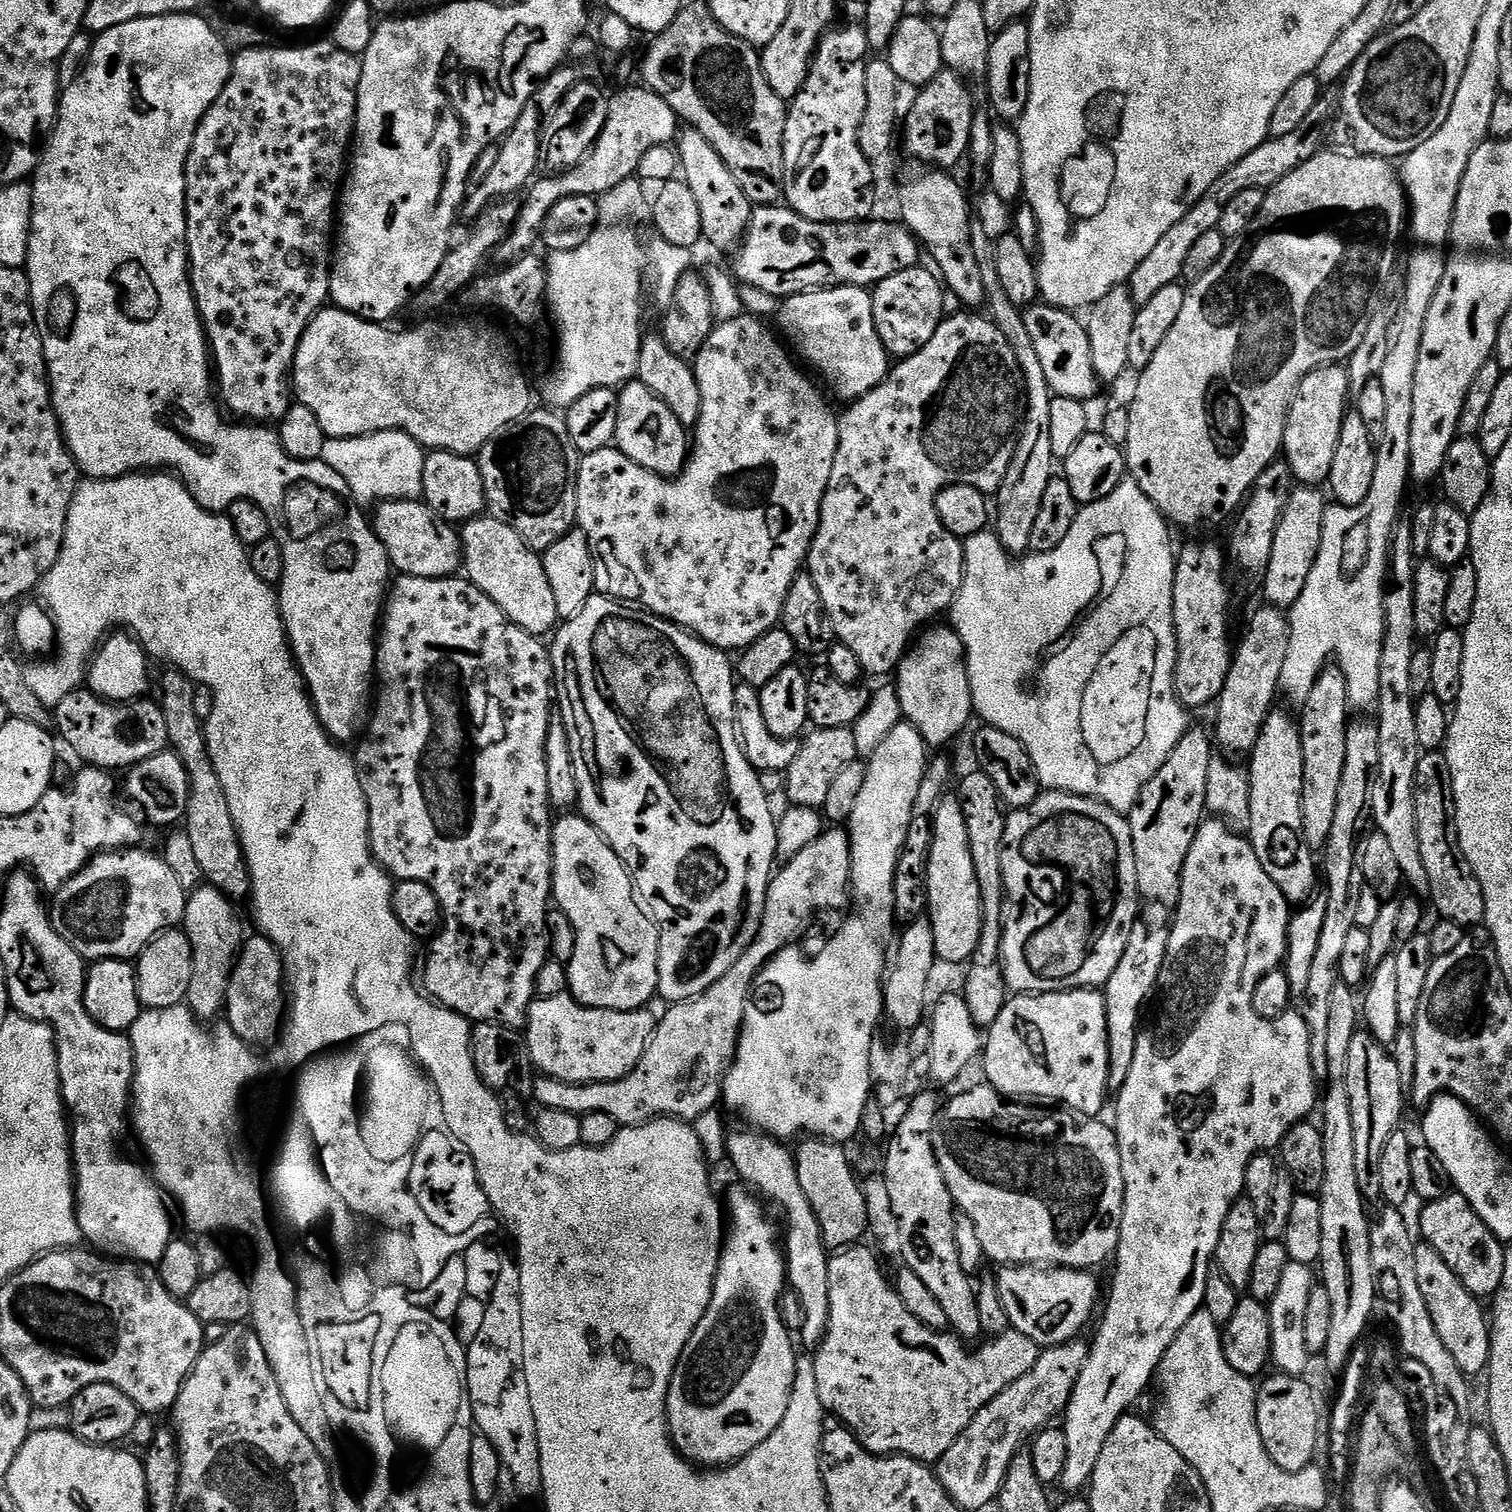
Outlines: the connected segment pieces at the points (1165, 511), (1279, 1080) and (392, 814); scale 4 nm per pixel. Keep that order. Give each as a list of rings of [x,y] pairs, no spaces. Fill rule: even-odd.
[[[1321,150],[1310,162],[1298,166],[1294,174],[1286,174],[1282,182],[1264,193],[1262,210],[1258,210],[1258,218],[1250,222],[1250,230],[1237,240],[1227,241],[1224,245],[1222,258],[1202,274],[1202,278],[1191,281],[1184,293],[1182,310],[1174,327],[1162,346],[1154,353],[1150,366],[1139,373],[1136,393],[1132,396],[1132,404],[1128,408],[1130,414],[1130,438],[1126,445],[1126,472],[1131,479],[1154,502],[1154,506],[1169,525],[1180,528],[1208,528],[1211,524],[1220,524],[1228,515],[1231,517],[1245,503],[1246,497],[1258,482],[1258,478],[1271,466],[1277,463],[1284,446],[1286,418],[1296,396],[1298,386],[1314,370],[1326,367],[1327,364],[1340,364],[1362,346],[1362,338],[1366,338],[1366,330],[1374,318],[1372,307],[1376,304],[1376,295],[1384,284],[1384,276],[1392,272],[1396,264],[1396,247],[1400,244],[1400,235],[1405,235],[1406,221],[1410,216],[1410,205],[1406,199],[1401,177],[1391,168],[1389,161],[1383,156],[1362,156],[1349,154],[1344,150],[1328,152]]]
[[[1208,818],[1201,823],[1196,830],[1196,837],[1194,838],[1194,846],[1190,846],[1190,854],[1186,854],[1186,862],[1182,866],[1182,878],[1180,879],[1180,891],[1178,893],[1176,908],[1174,904],[1174,919],[1172,922],[1172,933],[1170,934],[1170,942],[1166,950],[1166,958],[1164,959],[1164,973],[1160,976],[1160,984],[1162,991],[1160,996],[1160,1009],[1156,1012],[1156,1021],[1152,1025],[1145,1027],[1141,1031],[1140,1037],[1136,1039],[1136,1049],[1134,1050],[1134,1066],[1130,1066],[1130,1075],[1126,1077],[1126,1082],[1118,1090],[1120,1096],[1116,1100],[1116,1124],[1114,1123],[1114,1131],[1116,1134],[1116,1141],[1118,1142],[1118,1154],[1122,1154],[1122,1178],[1124,1179],[1124,1209],[1122,1210],[1122,1226],[1120,1227],[1120,1237],[1118,1238],[1118,1246],[1114,1253],[1114,1265],[1116,1270],[1112,1276],[1112,1294],[1107,1295],[1106,1304],[1108,1300],[1108,1309],[1104,1312],[1104,1318],[1100,1322],[1100,1329],[1096,1332],[1096,1338],[1092,1338],[1088,1350],[1088,1357],[1082,1366],[1082,1374],[1078,1374],[1074,1390],[1070,1394],[1067,1406],[1064,1407],[1062,1413],[1062,1427],[1066,1434],[1066,1470],[1062,1470],[1060,1479],[1058,1481],[1059,1487],[1064,1487],[1068,1494],[1076,1494],[1081,1490],[1087,1489],[1092,1482],[1092,1475],[1094,1474],[1094,1466],[1098,1466],[1098,1458],[1102,1454],[1102,1446],[1106,1446],[1106,1438],[1110,1438],[1110,1434],[1114,1430],[1114,1426],[1118,1426],[1118,1422],[1129,1411],[1128,1408],[1144,1391],[1147,1390],[1148,1384],[1153,1383],[1156,1371],[1160,1368],[1162,1358],[1166,1354],[1166,1350],[1170,1350],[1170,1342],[1174,1342],[1174,1338],[1178,1334],[1178,1330],[1182,1330],[1182,1326],[1186,1326],[1186,1322],[1190,1322],[1190,1318],[1195,1312],[1202,1307],[1204,1302],[1204,1295],[1206,1294],[1206,1278],[1208,1277],[1210,1269],[1214,1264],[1214,1257],[1216,1254],[1216,1247],[1218,1246],[1218,1234],[1222,1234],[1222,1222],[1226,1222],[1226,1214],[1230,1214],[1230,1206],[1234,1206],[1236,1200],[1244,1196],[1244,1179],[1246,1178],[1246,1166],[1250,1166],[1250,1162],[1254,1157],[1261,1154],[1271,1153],[1273,1150],[1279,1149],[1280,1143],[1284,1140],[1284,1135],[1299,1124],[1301,1120],[1309,1119],[1313,1114],[1312,1107],[1317,1107],[1318,1092],[1316,1096],[1316,1087],[1318,1081],[1314,1070],[1310,1066],[1310,1030],[1306,1026],[1303,1015],[1299,1011],[1289,1010],[1284,1013],[1279,1020],[1263,1020],[1259,1014],[1254,1010],[1253,996],[1254,990],[1257,989],[1258,982],[1265,976],[1266,973],[1275,971],[1284,961],[1288,950],[1288,930],[1289,918],[1292,913],[1291,905],[1287,898],[1282,894],[1282,890],[1278,890],[1278,886],[1274,886],[1274,882],[1270,882],[1270,874],[1266,874],[1266,870],[1262,870],[1262,862],[1258,862],[1258,854],[1254,854],[1254,846],[1241,833],[1232,831],[1228,824],[1223,819]]]
[[[401,575],[401,576],[400,576],[400,577],[399,577],[399,579],[400,579],[400,581],[398,581],[398,582],[397,582],[397,584],[396,584],[396,581],[395,581],[395,583],[393,583],[393,584],[392,584],[392,585],[391,585],[391,588],[390,588],[390,599],[389,599],[389,600],[388,600],[388,601],[387,601],[387,604],[386,604],[386,607],[385,607],[385,609],[384,609],[384,611],[383,611],[383,613],[382,613],[382,627],[381,627],[381,628],[380,628],[380,629],[379,629],[379,632],[378,632],[378,643],[377,643],[377,645],[376,645],[376,670],[375,670],[375,673],[374,673],[374,676],[375,676],[375,679],[376,679],[376,680],[377,680],[377,681],[378,681],[378,703],[377,703],[377,704],[376,704],[376,705],[375,705],[375,708],[374,708],[374,711],[373,711],[373,713],[372,713],[372,715],[371,715],[371,717],[370,717],[370,719],[369,719],[369,722],[368,722],[368,726],[367,726],[367,729],[366,729],[366,731],[365,731],[365,732],[364,732],[364,733],[363,733],[363,736],[362,736],[362,739],[361,739],[361,740],[360,740],[360,741],[359,741],[359,743],[357,743],[357,744],[356,744],[356,745],[355,745],[355,747],[356,747],[356,746],[357,746],[357,748],[354,748],[354,759],[355,759],[355,762],[356,762],[356,769],[357,769],[357,770],[358,770],[358,782],[362,782],[362,794],[366,794],[366,802],[367,802],[367,803],[368,803],[368,846],[369,846],[369,848],[371,848],[371,849],[372,849],[372,856],[373,856],[373,858],[374,858],[374,859],[375,859],[375,860],[376,860],[376,863],[377,863],[377,864],[379,864],[379,865],[380,865],[380,867],[381,867],[381,868],[383,868],[383,869],[384,869],[384,871],[385,871],[385,872],[387,872],[387,873],[388,873],[388,875],[389,875],[389,876],[391,876],[391,877],[393,877],[393,878],[395,878],[395,879],[396,879],[396,880],[397,880],[397,881],[401,881],[401,880],[423,880],[423,881],[425,881],[425,882],[426,882],[426,883],[428,883],[428,885],[429,885],[429,886],[430,886],[430,890],[434,890],[434,894],[438,894],[438,902],[439,902],[439,903],[440,903],[440,910],[441,910],[441,913],[442,913],[442,927],[441,927],[441,929],[440,929],[440,931],[439,931],[439,932],[437,932],[437,933],[436,933],[436,935],[435,935],[435,936],[433,936],[433,937],[431,937],[431,940],[430,940],[430,944],[432,944],[432,949],[430,949],[430,950],[429,950],[429,952],[428,952],[428,961],[426,961],[426,962],[425,962],[425,964],[424,964],[424,984],[423,984],[423,980],[422,980],[422,988],[423,988],[423,991],[424,991],[424,992],[425,992],[425,993],[427,993],[427,995],[428,995],[428,996],[429,996],[429,997],[431,997],[431,999],[432,999],[432,1000],[433,1000],[433,1001],[435,1001],[435,1003],[438,1003],[438,1004],[440,1004],[440,1005],[442,1005],[442,1006],[443,1006],[443,1007],[444,1007],[444,1008],[448,1008],[448,1009],[450,1009],[450,1010],[451,1010],[451,1012],[457,1012],[457,1013],[459,1013],[459,1015],[460,1015],[460,1016],[464,1016],[464,1017],[465,1017],[465,1018],[466,1018],[466,1019],[468,1019],[468,1021],[470,1021],[470,1022],[471,1022],[471,1023],[472,1023],[472,1024],[473,1024],[473,1025],[477,1025],[477,1024],[485,1024],[485,1023],[486,1023],[486,1022],[494,1022],[494,1023],[495,1023],[495,1024],[505,1024],[505,1025],[506,1025],[506,1026],[510,1026],[510,1027],[511,1027],[511,1028],[515,1028],[515,1029],[517,1029],[517,1030],[520,1030],[520,1029],[523,1029],[523,1028],[524,1028],[524,1027],[525,1027],[525,1025],[527,1025],[527,1022],[528,1022],[528,1011],[530,1011],[530,1010],[531,1010],[531,1008],[532,1008],[532,1001],[533,1001],[533,1000],[535,1000],[535,999],[537,999],[537,994],[536,994],[536,979],[537,979],[537,978],[538,978],[538,972],[539,972],[539,971],[540,971],[540,970],[542,970],[542,966],[543,966],[543,965],[544,965],[544,964],[545,964],[545,963],[546,963],[546,961],[547,961],[547,960],[549,960],[549,959],[550,959],[550,949],[549,949],[549,946],[548,946],[548,913],[549,913],[549,911],[550,911],[550,905],[551,905],[551,904],[552,904],[552,903],[553,903],[553,900],[554,900],[554,897],[553,897],[553,895],[552,895],[552,826],[553,826],[553,823],[554,823],[554,809],[553,809],[553,806],[552,806],[552,803],[551,803],[551,802],[550,802],[550,794],[549,794],[549,793],[548,793],[548,787],[547,787],[547,786],[546,786],[546,734],[547,734],[547,733],[548,733],[548,723],[549,723],[549,722],[550,722],[550,721],[552,721],[552,717],[553,717],[553,715],[554,715],[554,673],[553,673],[553,670],[552,670],[552,654],[551,654],[551,651],[550,651],[550,648],[549,648],[549,645],[548,645],[548,644],[547,644],[547,643],[545,643],[545,641],[544,641],[544,640],[543,640],[543,639],[541,639],[541,637],[539,637],[539,636],[535,636],[535,635],[534,635],[534,634],[530,634],[530,633],[529,633],[529,632],[527,632],[527,631],[526,631],[526,630],[522,630],[522,626],[518,626],[518,625],[517,625],[517,624],[515,624],[515,623],[514,623],[514,621],[512,621],[512,619],[511,619],[511,618],[509,618],[509,617],[508,617],[508,615],[507,615],[507,614],[506,614],[506,613],[505,613],[505,612],[504,612],[504,611],[503,611],[503,610],[502,610],[502,609],[500,609],[500,607],[499,607],[499,606],[498,606],[498,602],[494,602],[494,601],[493,601],[493,600],[491,600],[491,598],[489,598],[489,597],[488,597],[488,596],[487,596],[487,595],[486,595],[486,594],[482,594],[482,590],[478,590],[478,586],[477,586],[477,585],[476,585],[476,584],[474,584],[474,583],[472,583],[472,581],[471,581],[471,580],[469,580],[469,579],[467,579],[467,578],[457,578],[457,577],[456,577],[456,576],[443,576],[443,577],[442,577],[442,578],[414,578],[414,577],[413,577],[413,576],[405,576],[405,575]]]

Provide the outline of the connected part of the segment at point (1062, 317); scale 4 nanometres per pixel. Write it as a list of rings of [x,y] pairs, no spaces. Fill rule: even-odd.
[[[1037,302],[1023,309],[1026,330],[1034,342],[1034,350],[1042,362],[1042,371],[1053,393],[1066,398],[1092,402],[1096,391],[1102,387],[1100,375],[1094,370],[1094,358],[1090,358],[1090,338],[1087,327],[1079,315],[1062,308]]]

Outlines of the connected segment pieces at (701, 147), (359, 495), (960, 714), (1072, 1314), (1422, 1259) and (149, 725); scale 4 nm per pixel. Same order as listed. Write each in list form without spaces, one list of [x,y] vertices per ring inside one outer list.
[[[685,127],[679,133],[678,151],[682,179],[694,192],[695,201],[698,202],[703,239],[709,240],[720,252],[735,253],[744,243],[744,235],[750,226],[754,211],[750,198],[742,194],[742,186],[738,186],[734,174],[730,174],[726,162],[722,162],[718,150],[714,150],[714,146],[710,146],[710,142],[706,142],[706,138],[702,138],[696,128]]]
[[[371,432],[368,436],[351,436],[348,440],[329,438],[326,446],[322,446],[320,459],[326,466],[338,470],[342,478],[346,478],[348,489],[352,492],[357,504],[372,506],[386,500],[415,500],[422,493],[422,466],[426,452],[417,440],[407,432]]]
[[[951,626],[931,628],[909,647],[894,673],[903,719],[917,728],[925,742],[954,739],[974,716],[962,638],[958,638]]]
[[[1004,1266],[995,1277],[1009,1325],[1041,1346],[1068,1344],[1088,1324],[1096,1303],[1101,1303],[1100,1284],[1091,1271],[1055,1266]]]
[[[1420,1242],[1414,1250],[1414,1259],[1418,1267],[1414,1269],[1418,1274],[1418,1287],[1422,1290],[1422,1298],[1426,1298],[1426,1306],[1430,1306],[1430,1318],[1434,1318],[1434,1330],[1438,1330],[1438,1338],[1450,1350],[1454,1362],[1458,1362],[1458,1370],[1462,1370],[1465,1376],[1475,1378],[1483,1373],[1488,1366],[1490,1358],[1490,1346],[1492,1345],[1492,1330],[1486,1319],[1486,1308],[1473,1292],[1466,1290],[1466,1286],[1442,1262],[1442,1254],[1434,1250],[1434,1246]]]
[[[91,690],[66,694],[54,709],[55,731],[84,759],[85,765],[105,770],[127,770],[169,747],[166,714],[155,699],[107,700]]]

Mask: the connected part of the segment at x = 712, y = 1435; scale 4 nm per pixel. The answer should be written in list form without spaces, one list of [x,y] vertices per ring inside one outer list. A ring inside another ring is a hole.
[[[739,1187],[729,1194],[728,1204],[726,1200],[726,1235],[710,1306],[706,1314],[702,1314],[702,1322],[698,1322],[694,1334],[690,1334],[682,1358],[678,1358],[666,1402],[672,1445],[685,1460],[696,1466],[733,1464],[750,1454],[754,1446],[766,1442],[766,1438],[778,1430],[778,1422],[786,1418],[786,1406],[790,1406],[796,1377],[797,1345],[781,1312],[781,1296],[786,1291],[788,1274],[782,1240],[777,1225],[775,1228],[764,1213],[765,1205],[747,1187]]]

